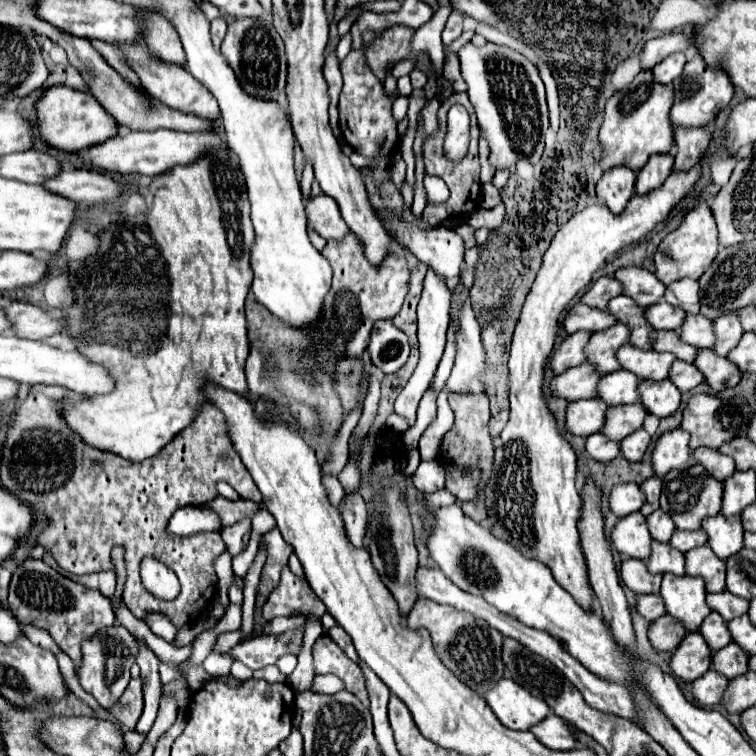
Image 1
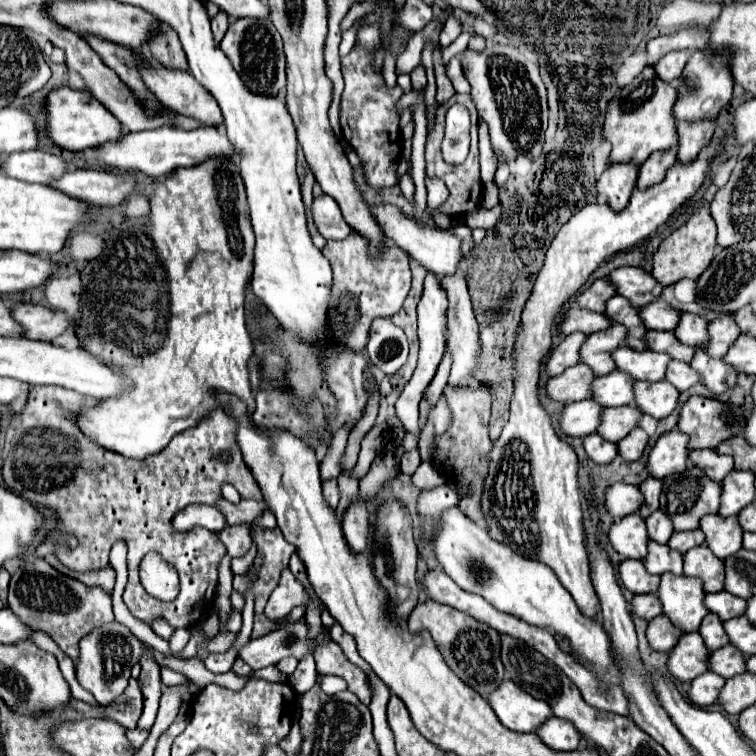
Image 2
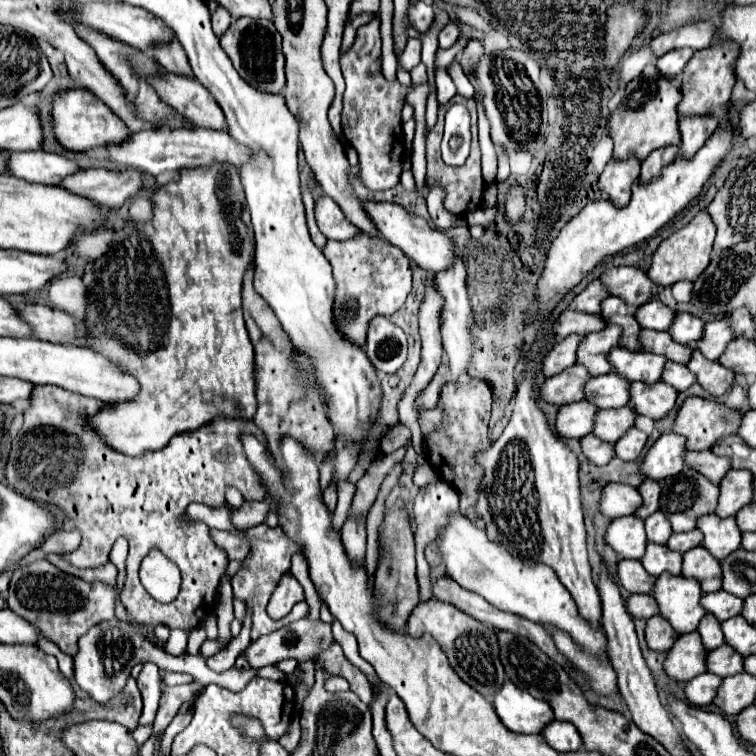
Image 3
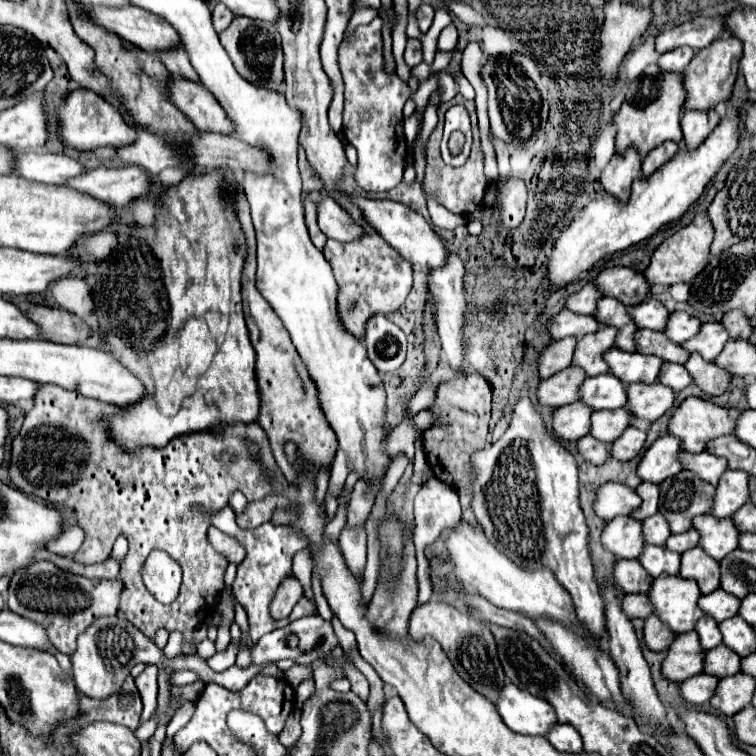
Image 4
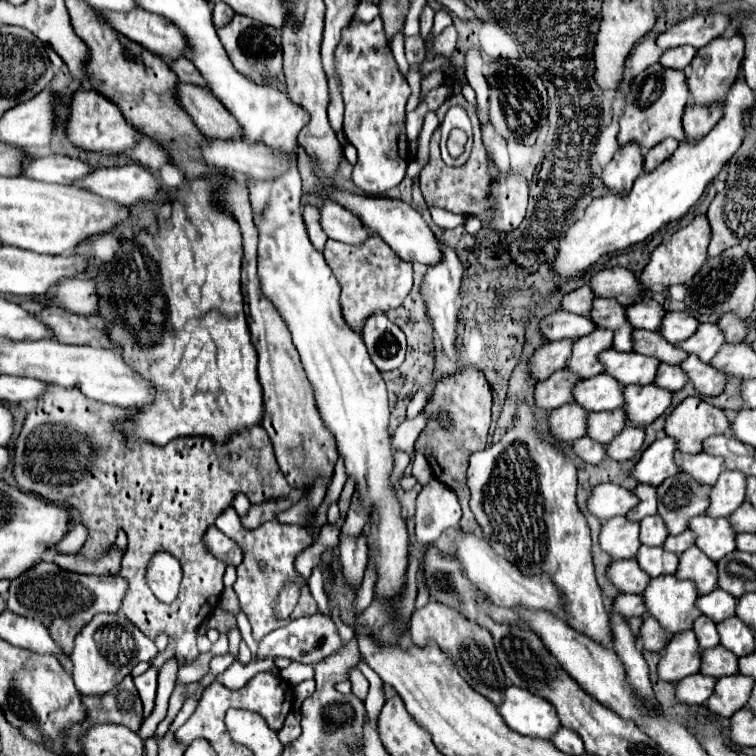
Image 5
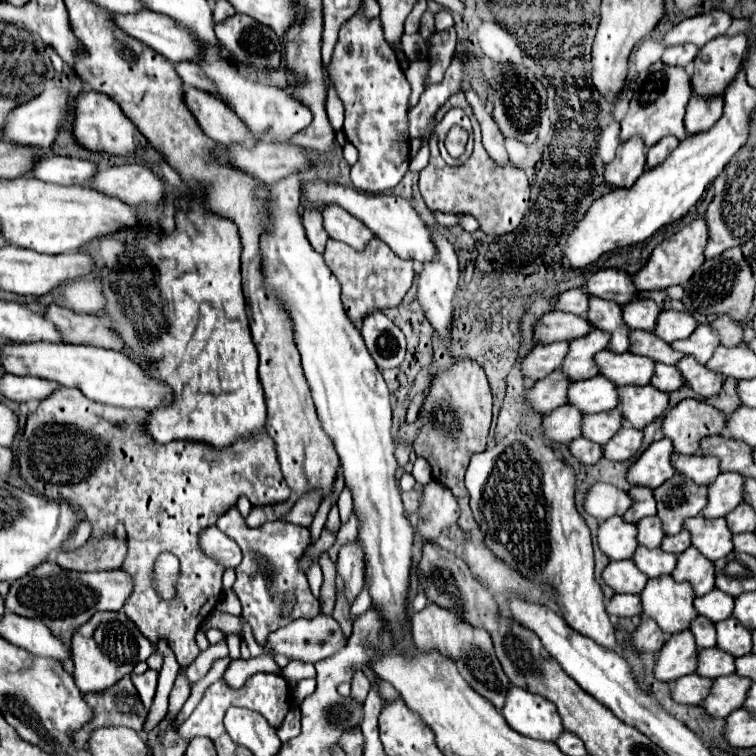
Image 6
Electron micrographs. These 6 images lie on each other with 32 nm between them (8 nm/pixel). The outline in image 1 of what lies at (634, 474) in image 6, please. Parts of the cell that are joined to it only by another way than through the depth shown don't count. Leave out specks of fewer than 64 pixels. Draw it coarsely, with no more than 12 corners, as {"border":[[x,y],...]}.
{"border":[[688,432],[662,434],[652,450],[654,476],[694,464]]}

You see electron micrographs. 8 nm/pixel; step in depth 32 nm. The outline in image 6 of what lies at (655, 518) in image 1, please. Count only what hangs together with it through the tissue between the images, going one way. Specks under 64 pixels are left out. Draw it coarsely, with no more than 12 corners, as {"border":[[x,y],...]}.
{"border":[[648,516],[636,524],[640,546],[656,548],[664,538],[658,516]]}

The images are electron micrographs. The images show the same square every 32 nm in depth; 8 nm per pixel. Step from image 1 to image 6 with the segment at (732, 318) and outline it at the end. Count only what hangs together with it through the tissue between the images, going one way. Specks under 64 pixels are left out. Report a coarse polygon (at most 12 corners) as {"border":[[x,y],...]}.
{"border":[[702,324],[688,340],[670,346],[694,356],[698,364],[712,358],[720,340]]}

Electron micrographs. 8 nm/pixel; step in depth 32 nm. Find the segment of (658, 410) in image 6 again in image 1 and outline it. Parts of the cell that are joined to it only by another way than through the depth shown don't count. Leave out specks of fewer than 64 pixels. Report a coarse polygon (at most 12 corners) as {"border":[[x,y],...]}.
{"border":[[642,380],[640,404],[658,418],[674,414],[680,390],[670,380]]}

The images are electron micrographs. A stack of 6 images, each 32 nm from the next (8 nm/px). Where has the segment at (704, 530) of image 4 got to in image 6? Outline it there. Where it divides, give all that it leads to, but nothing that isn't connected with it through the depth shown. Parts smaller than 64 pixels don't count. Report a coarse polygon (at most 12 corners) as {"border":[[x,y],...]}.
{"border":[[688,518],[692,546],[712,562],[732,552],[724,518]]}

